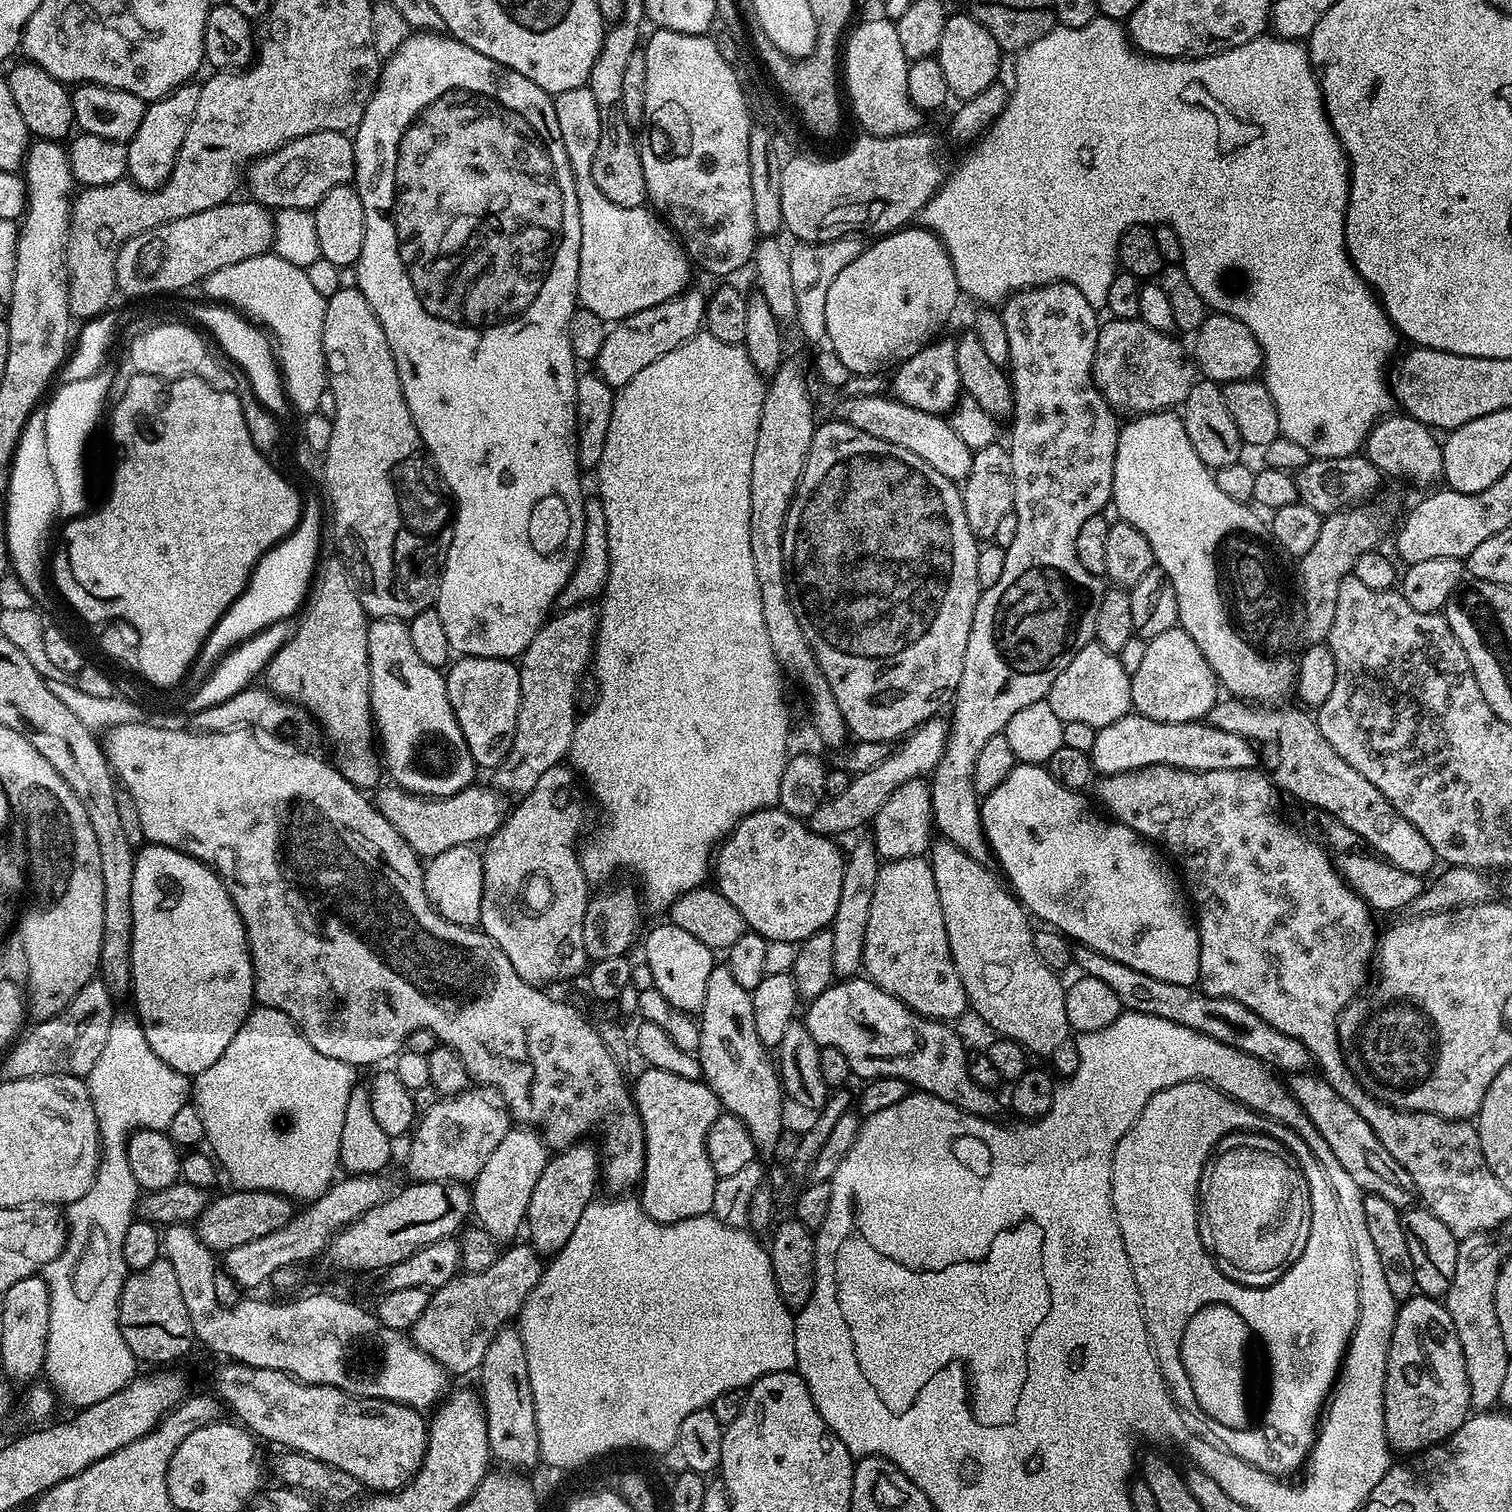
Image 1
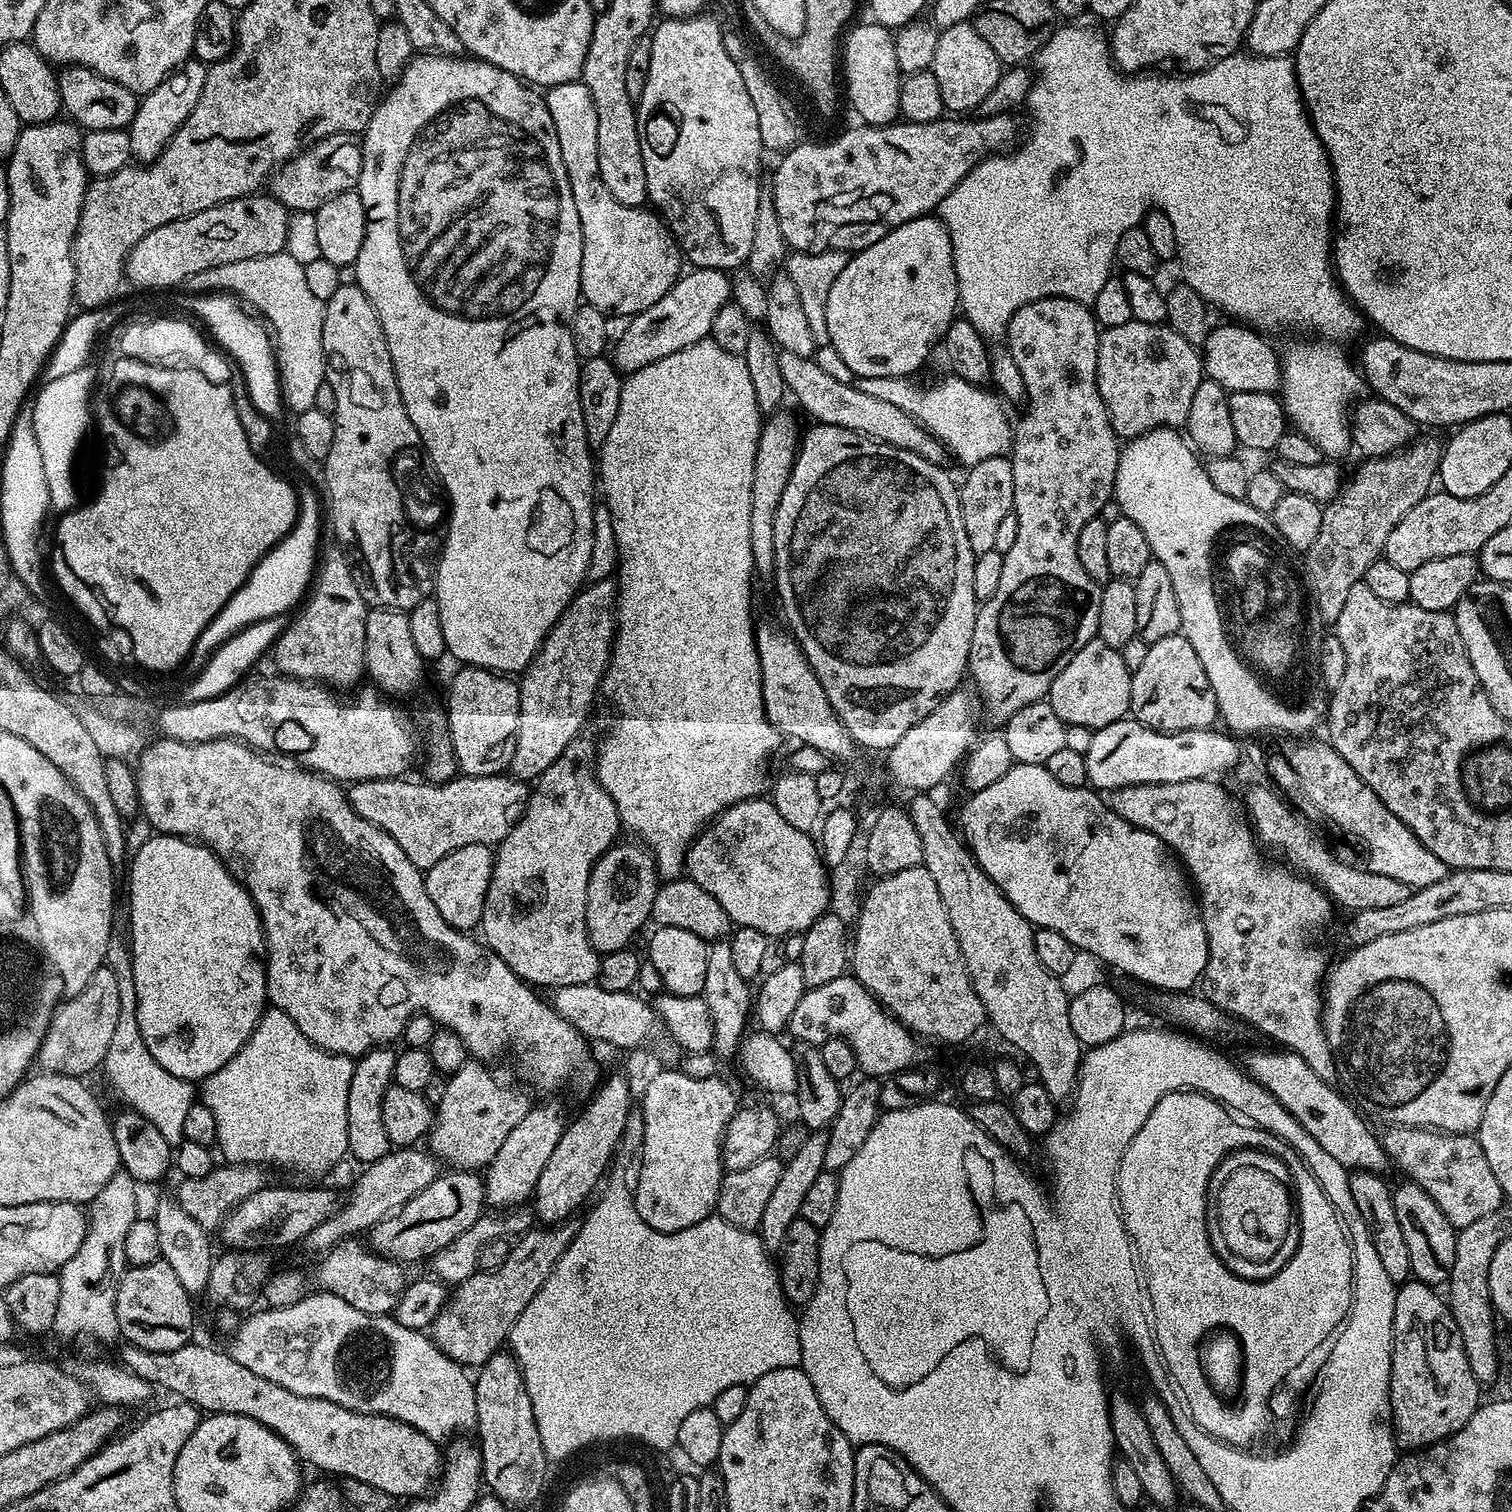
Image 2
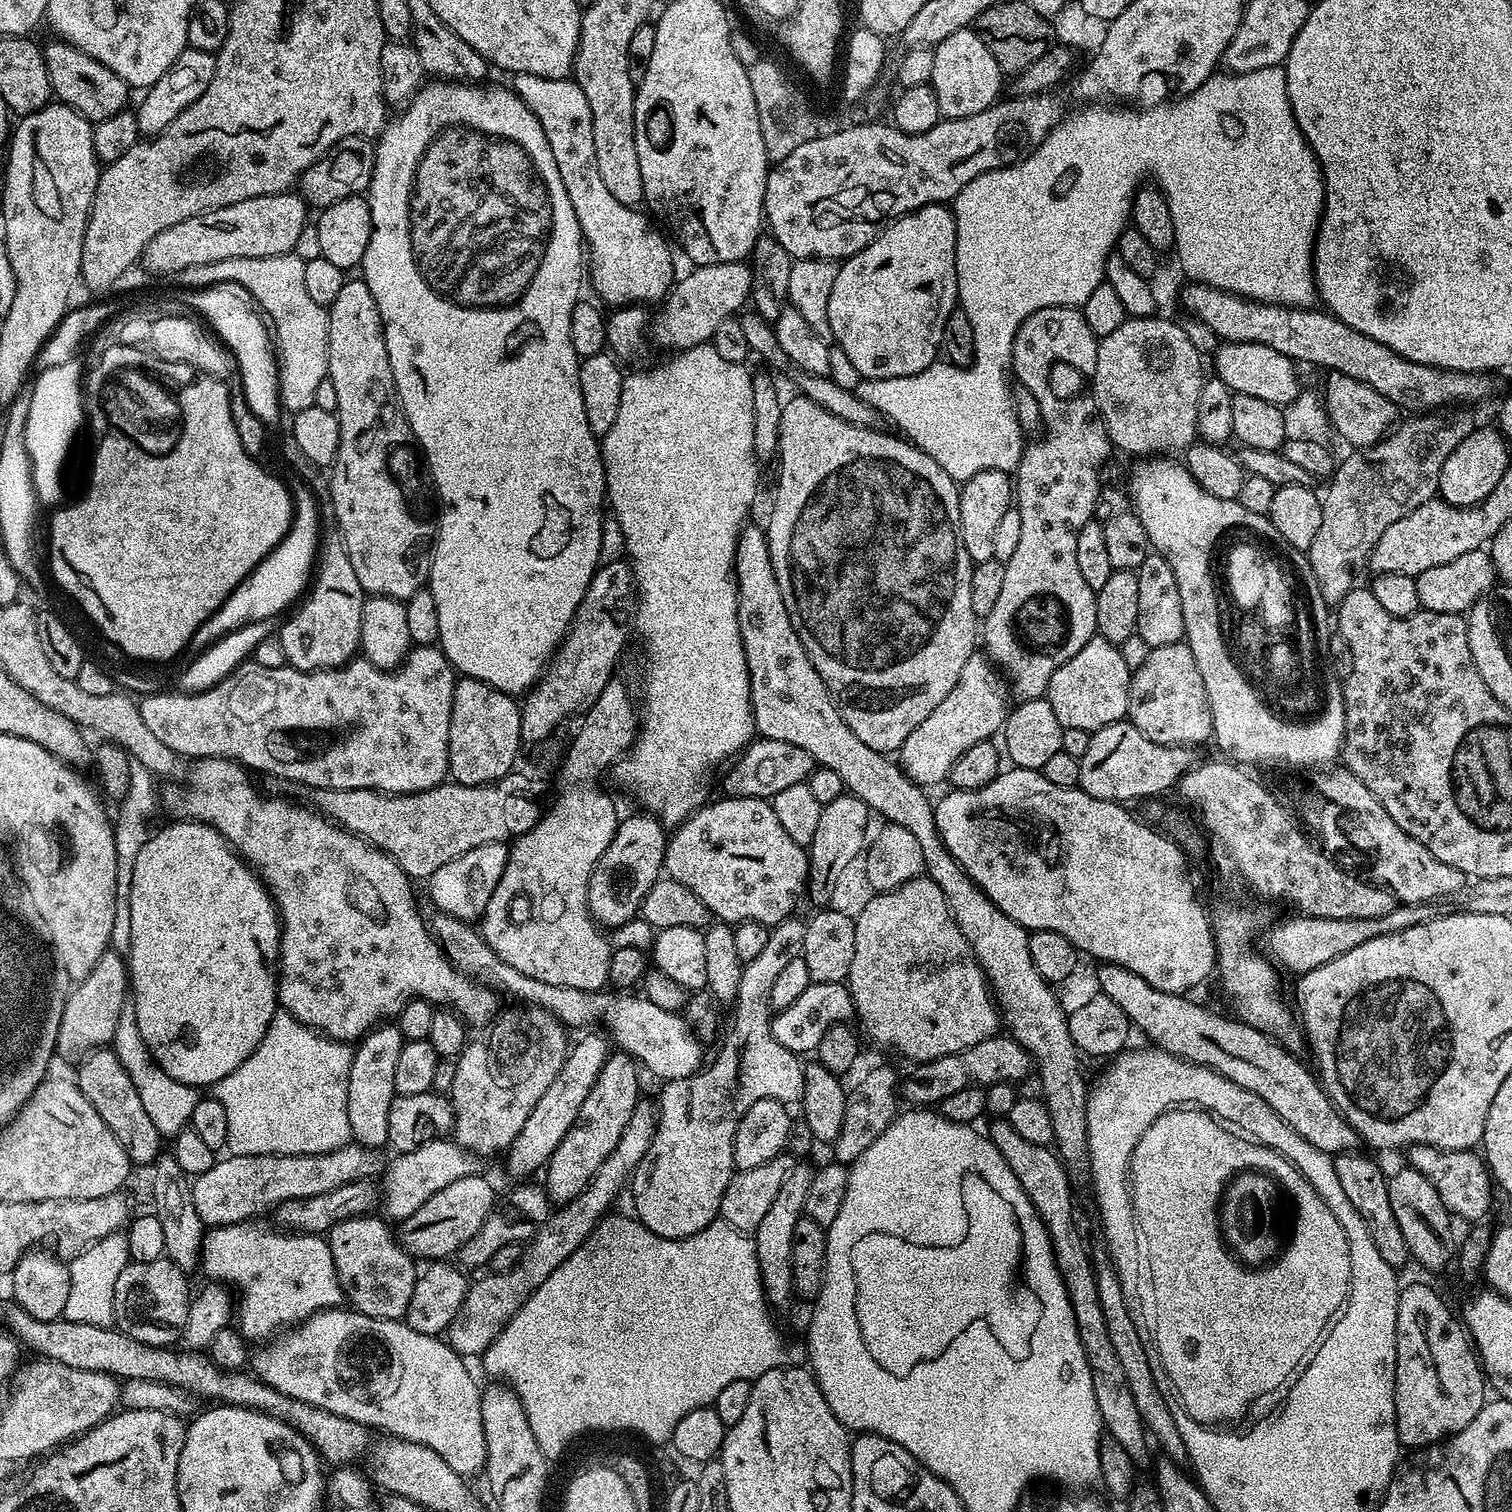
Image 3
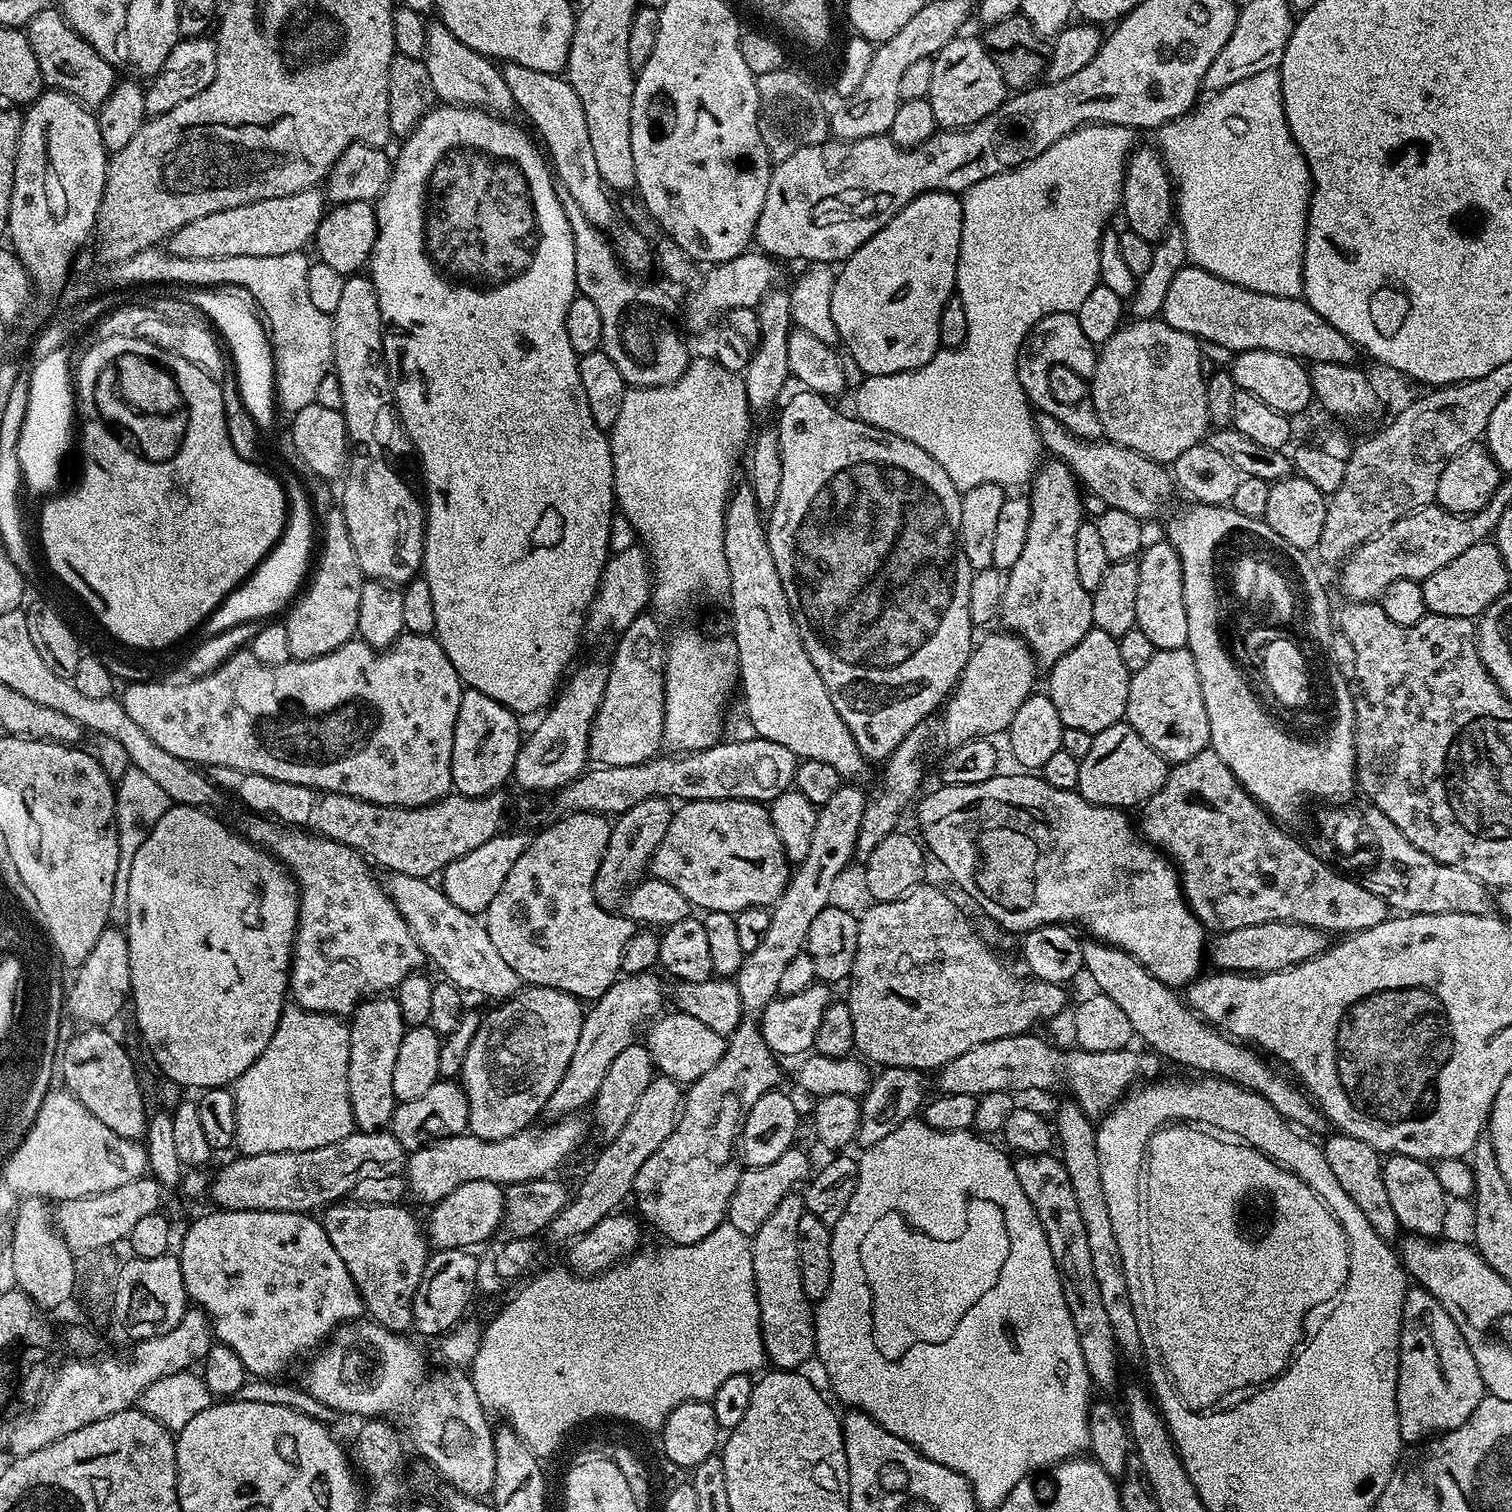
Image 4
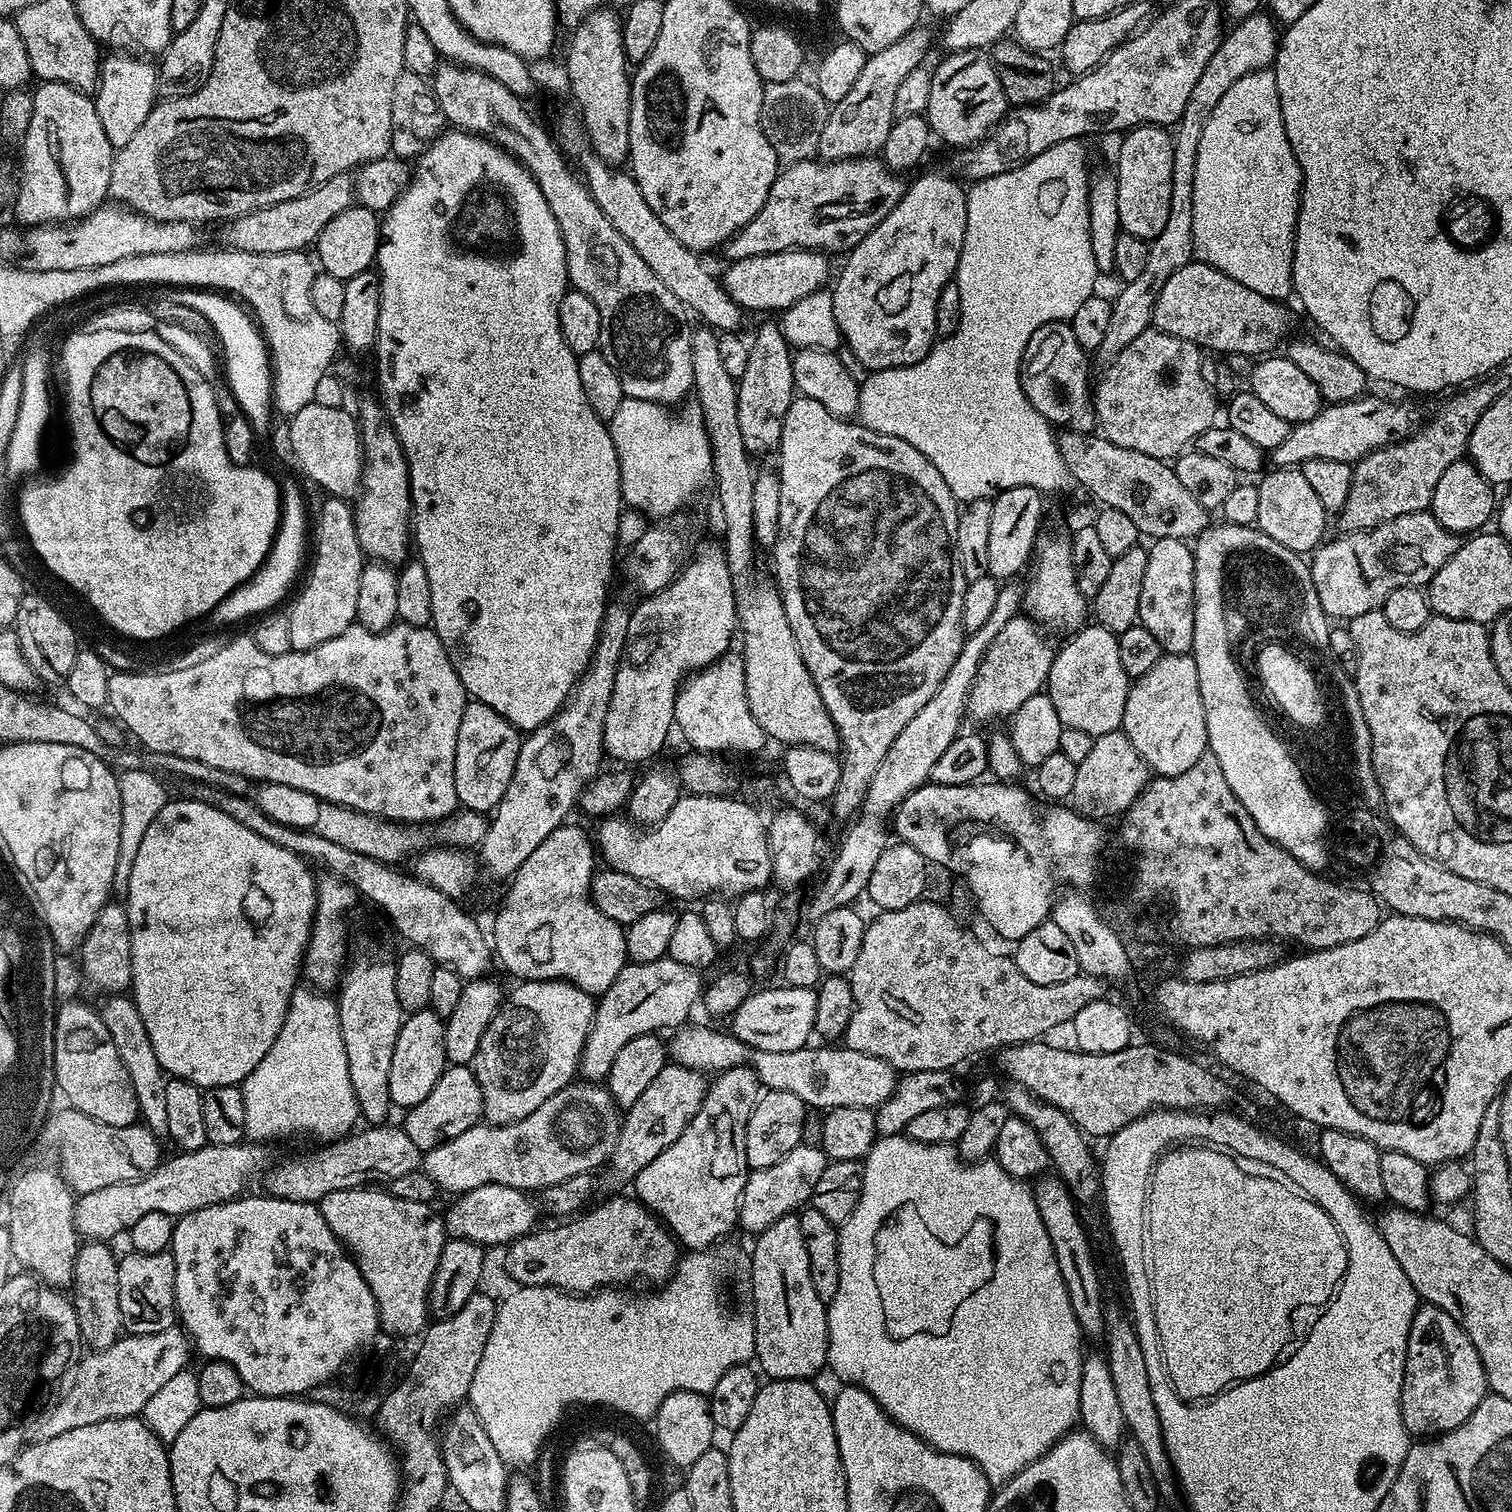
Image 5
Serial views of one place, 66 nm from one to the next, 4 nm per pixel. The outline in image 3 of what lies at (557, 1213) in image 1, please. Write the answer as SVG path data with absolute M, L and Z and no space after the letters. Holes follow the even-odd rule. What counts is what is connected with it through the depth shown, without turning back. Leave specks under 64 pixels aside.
M616 1050L609 1055L602 1070L598 1074L598 1082L590 1089L586 1102L582 1102L582 1110L578 1110L578 1118L574 1126L558 1142L542 1172L542 1183L548 1198L553 1205L569 1204L594 1178L598 1166L606 1162L610 1150L618 1146L618 1138L622 1138L622 1130L626 1130L626 1122L630 1122L630 1114L634 1114L634 1106L642 1098L639 1086L641 1065L632 1055Z

